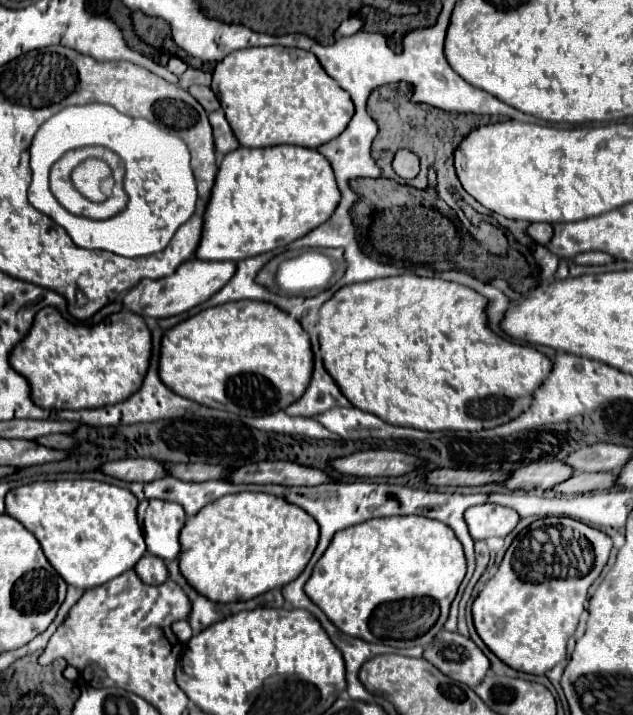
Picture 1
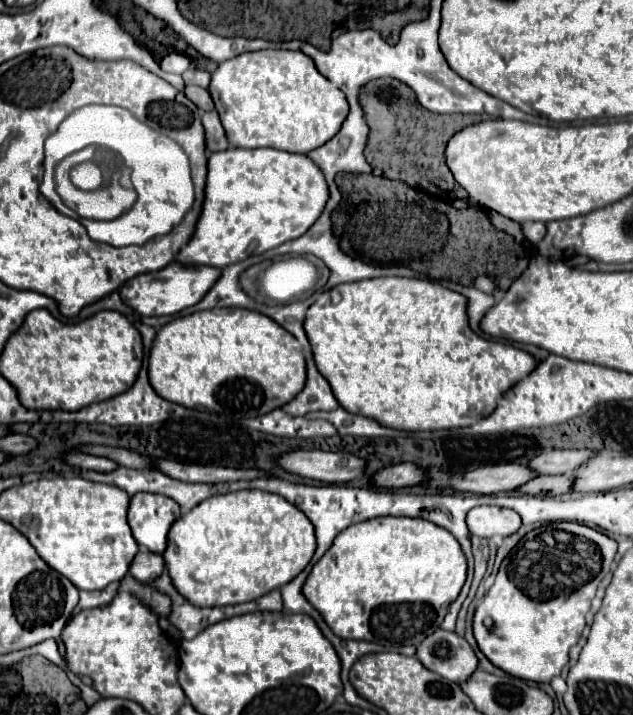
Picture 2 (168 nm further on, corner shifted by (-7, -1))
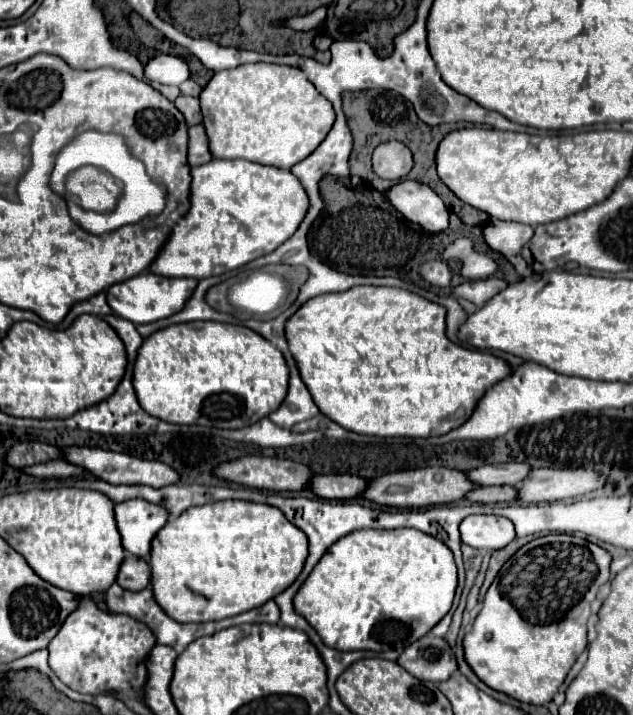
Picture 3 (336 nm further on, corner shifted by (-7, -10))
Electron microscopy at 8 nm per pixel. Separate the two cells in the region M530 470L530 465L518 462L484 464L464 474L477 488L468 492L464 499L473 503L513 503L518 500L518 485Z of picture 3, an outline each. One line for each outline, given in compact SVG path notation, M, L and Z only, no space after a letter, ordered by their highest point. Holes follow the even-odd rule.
M502 462L477 466L475 469L467 470L464 474L468 481L477 486L510 485L518 487L530 470L532 470L531 466L523 462Z
M510 485L477 486L468 492L464 499L481 504L513 503L518 500L518 488Z

